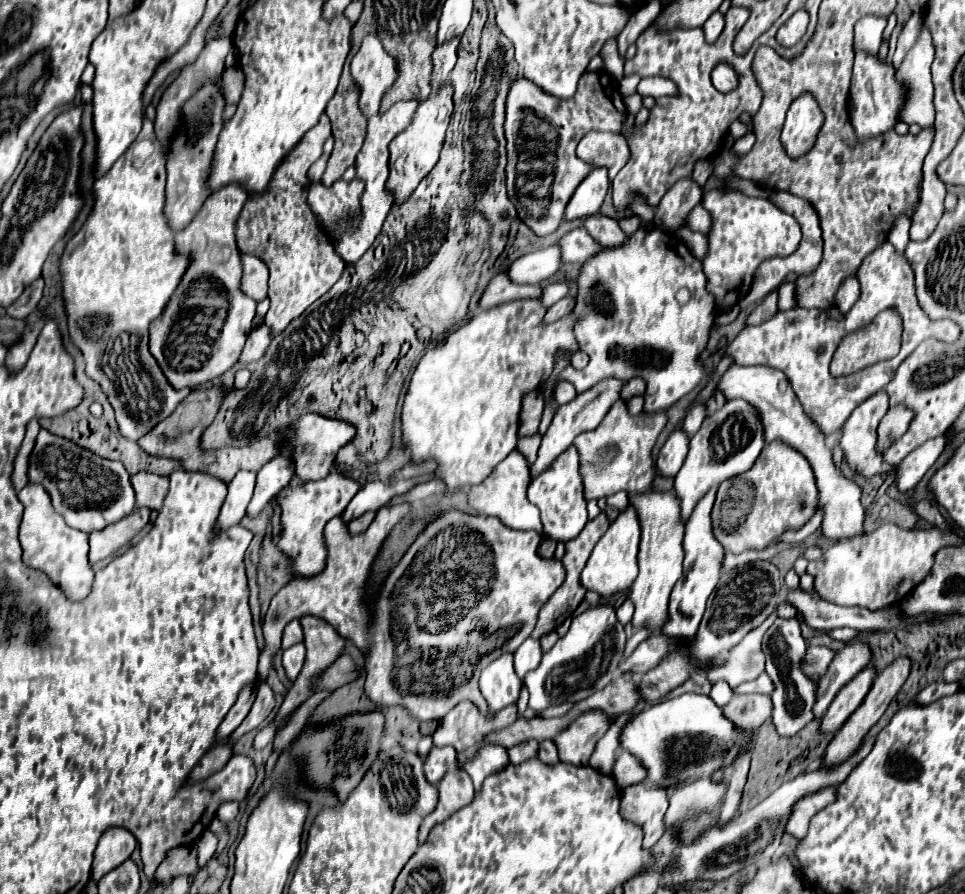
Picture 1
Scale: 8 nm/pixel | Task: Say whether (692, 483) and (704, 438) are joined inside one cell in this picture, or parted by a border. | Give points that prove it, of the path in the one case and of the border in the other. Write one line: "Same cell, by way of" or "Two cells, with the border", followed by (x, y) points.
Same cell, by way of (697, 461)

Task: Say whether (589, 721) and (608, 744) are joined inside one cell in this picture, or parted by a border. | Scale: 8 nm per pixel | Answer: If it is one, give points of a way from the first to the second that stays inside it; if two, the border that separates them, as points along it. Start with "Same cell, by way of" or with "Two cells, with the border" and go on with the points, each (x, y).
Two cells, with the border (588, 765), (589, 759), (595, 749), (597, 742), (604, 736), (604, 734), (606, 734), (606, 732), (608, 732), (610, 727), (613, 725), (614, 718)

